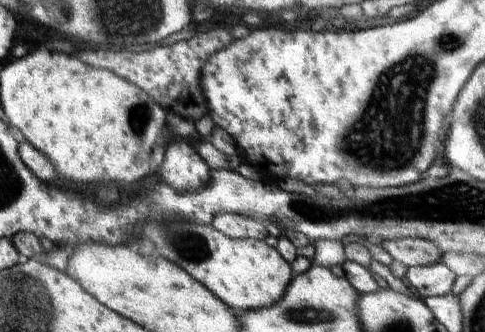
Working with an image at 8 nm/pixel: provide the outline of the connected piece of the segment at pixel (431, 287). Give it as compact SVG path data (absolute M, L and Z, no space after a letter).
M443 263L429 266L408 266L406 279L415 287L415 293L425 299L451 293L457 275Z

